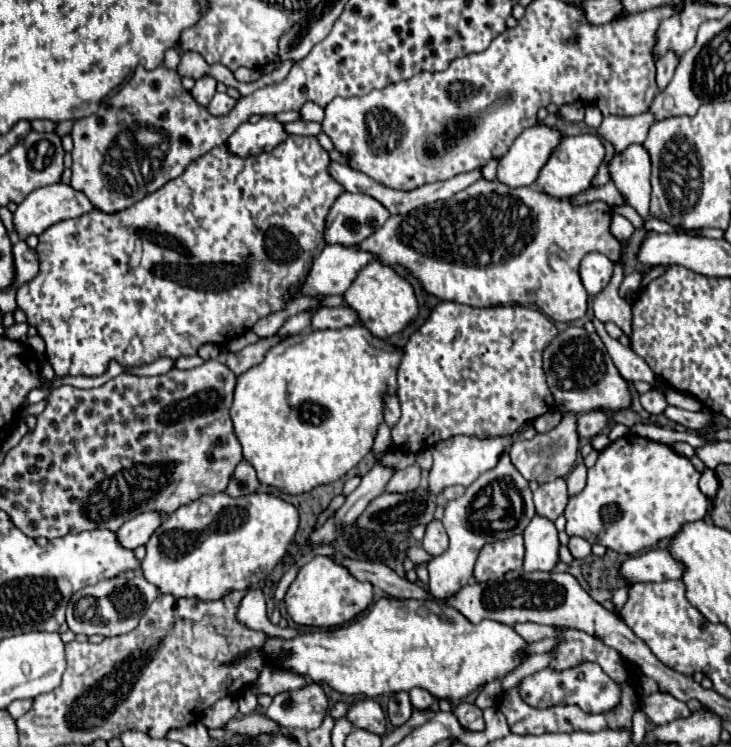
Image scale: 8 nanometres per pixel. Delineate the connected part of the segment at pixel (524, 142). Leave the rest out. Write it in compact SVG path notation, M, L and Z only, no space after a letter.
M544 125L524 129L498 163L496 179L508 187L532 185L562 135Z

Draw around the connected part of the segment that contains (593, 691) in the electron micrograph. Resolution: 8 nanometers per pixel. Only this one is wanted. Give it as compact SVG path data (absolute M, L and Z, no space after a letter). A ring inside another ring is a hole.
M584 663L576 669L566 669L566 671L554 671L546 667L520 681L520 695L524 697L524 701L528 701L528 705L548 707L548 705L574 703L588 713L606 713L608 709L614 709L620 701L620 689L616 689L616 683L598 665L592 663ZM578 673L584 673L584 679L578 679L576 677Z

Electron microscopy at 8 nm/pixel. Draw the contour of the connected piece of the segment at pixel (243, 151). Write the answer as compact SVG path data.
M262 117L258 123L244 121L228 139L226 147L230 153L238 157L258 155L272 151L278 143L282 143L288 137L282 123L278 123L274 117Z

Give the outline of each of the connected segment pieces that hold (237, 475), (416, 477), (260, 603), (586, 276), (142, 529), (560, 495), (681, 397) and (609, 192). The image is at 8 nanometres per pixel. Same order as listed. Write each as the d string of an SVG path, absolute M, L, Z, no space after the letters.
M240 461L240 465L236 467L226 493L230 497L242 497L242 495L250 495L258 489L258 479L256 479L256 471L252 469L252 465L248 465L246 461Z
M412 465L402 471L396 471L386 485L386 493L408 493L420 485L420 467Z
M252 587L250 591L244 593L238 611L236 611L238 621L254 631L264 631L266 635L276 635L276 637L296 637L294 629L280 629L270 623L266 615L266 601L264 601L264 591L260 587Z
M588 253L580 261L580 277L588 295L596 295L608 285L612 277L612 269L614 263L608 261L608 257L604 257L602 253Z
M140 513L138 517L126 521L126 523L116 531L118 543L120 543L124 549L134 551L136 547L146 545L146 541L148 541L150 535L160 527L162 521L164 521L164 517L158 515L158 513Z
M558 477L556 481L544 483L534 491L534 505L536 513L548 519L558 519L568 503L568 493L566 493L566 481Z
M666 389L666 401L674 407L680 407L680 409L686 409L686 411L702 411L704 405L692 397L692 395L686 395L686 393L680 393L676 389Z
M608 183L608 185L604 185L604 187L592 187L592 189L588 189L588 191L580 193L580 195L576 195L576 197L574 197L574 203L588 203L588 201L596 201L596 199L608 203L610 207L624 205L624 199L620 197L620 191L618 191L612 183Z

